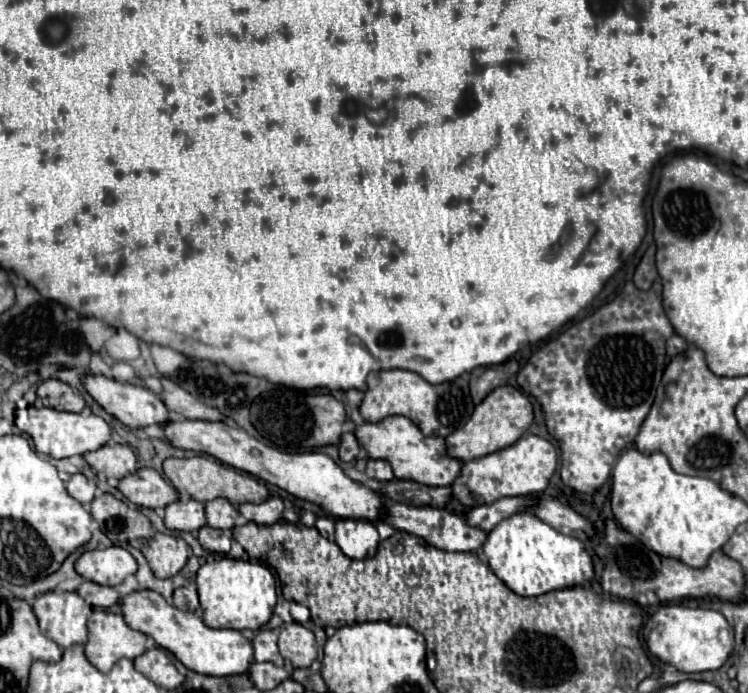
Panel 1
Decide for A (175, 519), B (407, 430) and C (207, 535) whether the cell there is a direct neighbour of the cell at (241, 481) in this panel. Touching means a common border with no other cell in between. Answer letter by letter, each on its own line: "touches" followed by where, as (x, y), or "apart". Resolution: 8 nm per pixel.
A: touches (193, 499)
B: apart
C: apart

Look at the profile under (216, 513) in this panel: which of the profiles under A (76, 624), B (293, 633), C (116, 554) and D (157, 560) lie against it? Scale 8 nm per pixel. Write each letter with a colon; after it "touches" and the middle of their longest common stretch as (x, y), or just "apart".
A: apart
B: apart
C: apart
D: apart

